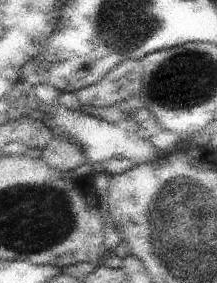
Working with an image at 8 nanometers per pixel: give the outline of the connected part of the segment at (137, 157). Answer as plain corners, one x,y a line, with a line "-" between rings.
37,84
31,92
37,102
41,102
41,112
45,112
49,118
45,122
45,126
49,128
49,132
61,132
73,140
77,140
81,146
83,146
83,152
85,152
85,158
87,158
87,164
95,164
95,162
107,162
115,156
119,158
127,158
129,162
133,162
133,166
141,166
145,162
153,162
159,158
159,150
149,142
149,140
143,140
139,138
137,134
133,132
127,132
127,130
121,130
117,128
115,124
111,122
105,122
103,118
93,118
93,116
87,116
83,112
73,112
73,110
65,110
63,106
59,106
57,98
61,92
57,92
57,88
49,86
49,84

